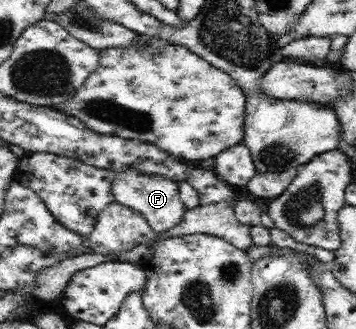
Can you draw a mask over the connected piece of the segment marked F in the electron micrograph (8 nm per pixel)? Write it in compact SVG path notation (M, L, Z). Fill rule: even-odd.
M121 165L121 169L113 170L111 193L113 199L121 205L139 212L148 224L158 233L167 232L180 222L185 213L178 194L178 183L161 174L147 173L136 166Z

